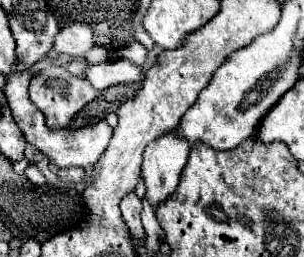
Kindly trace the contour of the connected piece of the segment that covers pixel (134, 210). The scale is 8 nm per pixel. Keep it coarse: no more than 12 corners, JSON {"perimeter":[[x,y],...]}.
{"perimeter":[[134,191],[120,201],[122,217],[134,235],[144,237],[142,201]]}

